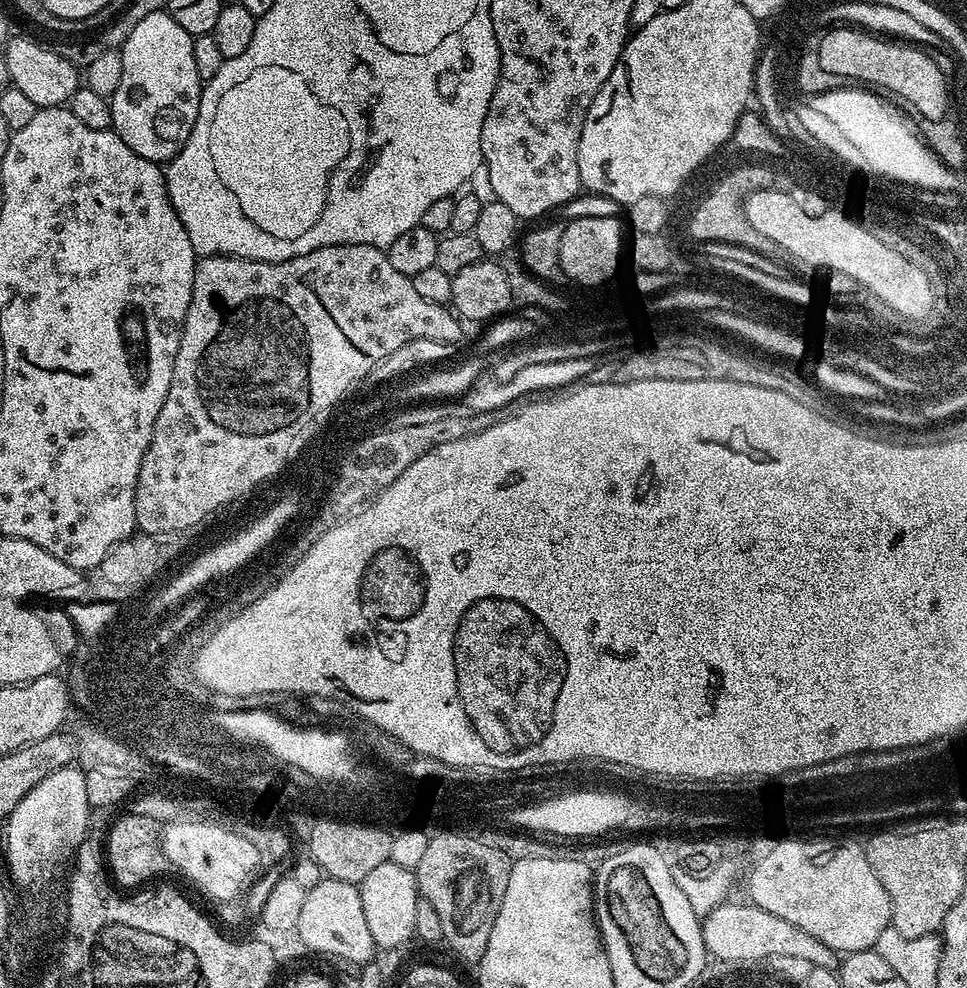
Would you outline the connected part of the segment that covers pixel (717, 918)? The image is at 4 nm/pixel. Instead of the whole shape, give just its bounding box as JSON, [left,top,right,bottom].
[700,902,838,969]

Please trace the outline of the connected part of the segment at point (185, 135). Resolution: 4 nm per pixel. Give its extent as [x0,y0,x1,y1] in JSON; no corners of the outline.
[110,10,202,161]

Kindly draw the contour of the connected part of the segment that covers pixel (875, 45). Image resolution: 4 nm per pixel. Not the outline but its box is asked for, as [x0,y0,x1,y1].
[821,32,944,116]

